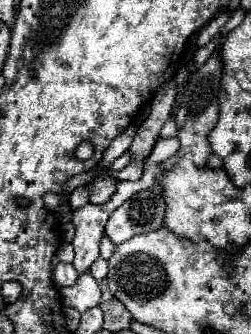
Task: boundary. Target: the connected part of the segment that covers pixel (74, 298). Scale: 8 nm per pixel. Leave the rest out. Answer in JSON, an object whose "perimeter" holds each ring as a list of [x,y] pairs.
{"perimeter":[[[83,272],[75,285],[61,288],[59,294],[65,306],[75,308],[81,314],[101,302],[101,290],[91,272]]]}

